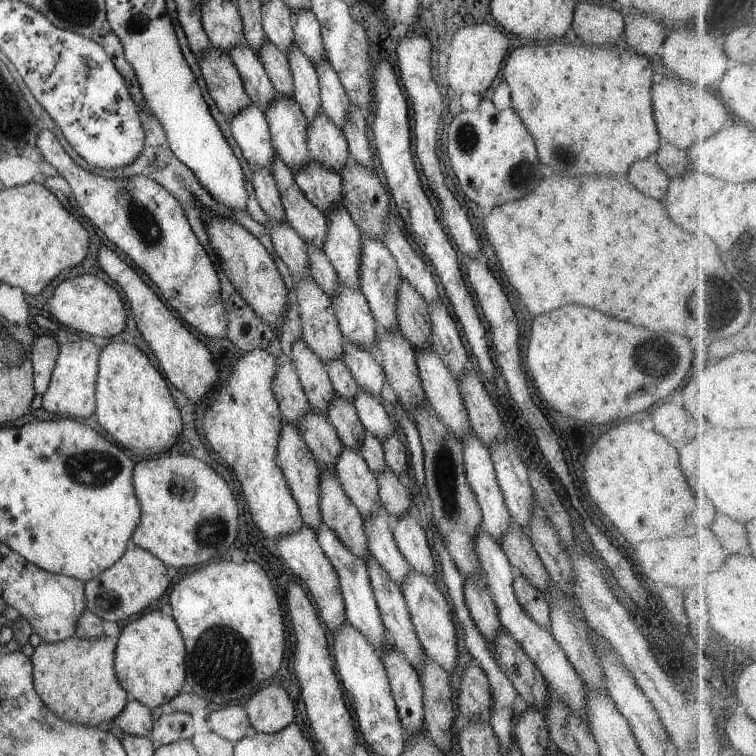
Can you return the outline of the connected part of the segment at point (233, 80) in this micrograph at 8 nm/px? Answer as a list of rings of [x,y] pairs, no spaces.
[[[210,47],[206,58],[200,58],[197,62],[208,94],[228,122],[250,106],[250,97],[245,93],[239,72],[229,54]]]

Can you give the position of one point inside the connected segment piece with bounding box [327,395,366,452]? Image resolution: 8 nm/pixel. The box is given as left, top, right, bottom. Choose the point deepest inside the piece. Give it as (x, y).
(342, 415)

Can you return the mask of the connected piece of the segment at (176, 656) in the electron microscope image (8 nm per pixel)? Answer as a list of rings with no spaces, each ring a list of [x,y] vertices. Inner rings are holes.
[[[159,610],[144,612],[140,618],[128,622],[114,651],[114,670],[120,686],[130,699],[145,704],[149,709],[163,707],[180,691],[186,689],[186,647],[174,619]]]

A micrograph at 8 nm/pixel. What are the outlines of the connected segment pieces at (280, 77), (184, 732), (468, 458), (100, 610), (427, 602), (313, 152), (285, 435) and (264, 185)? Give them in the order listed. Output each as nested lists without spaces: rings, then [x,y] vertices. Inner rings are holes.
[[[266,41],[260,48],[259,58],[277,94],[284,98],[293,98],[294,82],[287,54],[278,50],[272,42]]]
[[[183,712],[164,713],[153,723],[149,739],[155,748],[184,738],[191,739],[194,734],[192,717]]]
[[[470,430],[468,438],[464,438],[464,440],[466,440],[463,446],[464,468],[468,484],[470,485],[470,488],[472,488],[472,492],[474,492],[476,500],[481,508],[481,529],[484,530],[484,532],[488,532],[488,534],[500,544],[502,536],[510,530],[510,526],[513,524],[508,508],[506,508],[502,490],[500,490],[500,486],[498,486],[491,454],[486,446],[478,440],[478,436],[476,436],[476,433],[473,430]]]
[[[128,548],[112,568],[85,582],[86,606],[102,620],[122,622],[156,604],[170,582],[172,571],[161,560],[143,548]]]
[[[412,569],[408,572],[408,576],[404,578],[402,586],[399,587],[405,598],[410,612],[410,620],[414,625],[424,654],[432,662],[436,662],[444,672],[452,675],[458,664],[458,639],[446,598],[442,595],[438,586],[435,585],[435,580],[429,576],[424,576],[424,574],[418,574],[416,570]]]
[[[320,107],[318,116],[312,120],[312,124],[307,126],[309,157],[326,166],[328,170],[332,168],[334,172],[342,172],[342,168],[348,164],[349,150],[343,129],[338,128]]]
[[[282,421],[282,426],[280,426],[276,462],[280,466],[286,482],[288,482],[288,488],[290,488],[294,500],[296,500],[303,526],[308,526],[308,528],[312,528],[317,533],[318,528],[322,526],[320,510],[320,474],[322,474],[322,470],[317,465],[314,456],[310,454],[308,445],[304,444],[299,428],[292,426],[292,424],[286,424],[284,421]]]
[[[256,168],[253,173],[252,184],[254,185],[256,200],[268,216],[269,223],[285,223],[286,215],[274,177],[266,168]]]

